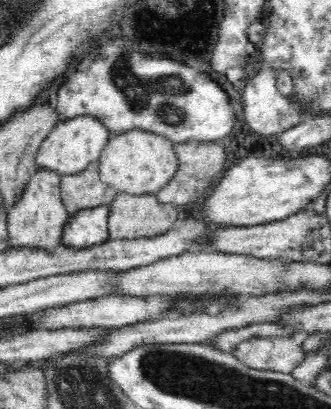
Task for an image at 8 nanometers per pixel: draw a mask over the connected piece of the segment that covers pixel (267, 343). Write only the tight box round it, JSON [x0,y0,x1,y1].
[232,336,306,374]

